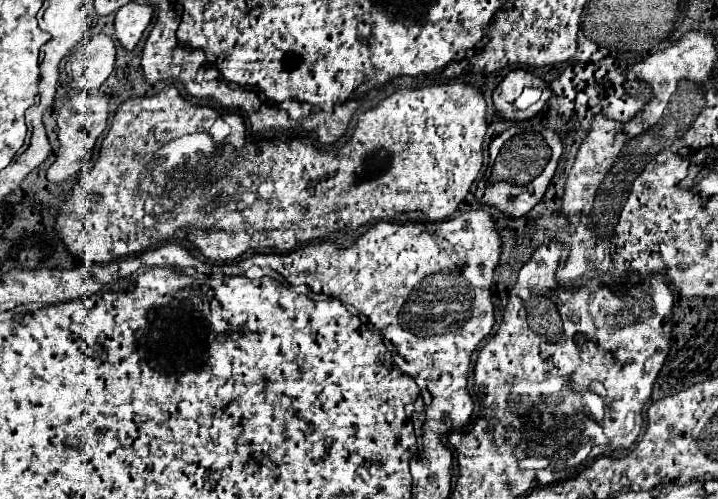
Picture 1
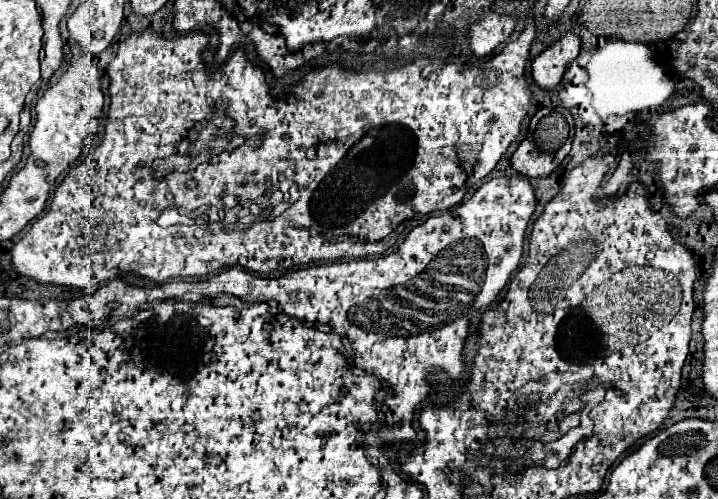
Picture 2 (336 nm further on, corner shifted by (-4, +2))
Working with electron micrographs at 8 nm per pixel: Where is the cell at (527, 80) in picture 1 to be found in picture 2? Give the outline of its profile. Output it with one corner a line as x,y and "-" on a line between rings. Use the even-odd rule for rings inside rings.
574,33
562,35
556,43
552,43
548,49
544,49
534,61
532,61
532,75
540,89
554,89
562,75
580,53
580,37

